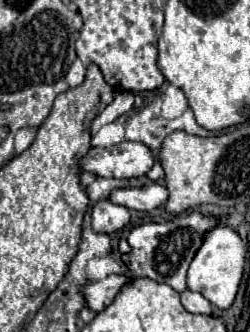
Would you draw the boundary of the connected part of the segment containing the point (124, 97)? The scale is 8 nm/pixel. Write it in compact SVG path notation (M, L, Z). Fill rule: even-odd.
M118 92L116 98L114 98L114 102L108 104L96 116L96 120L92 122L92 134L96 134L104 124L110 124L110 122L114 122L120 116L126 116L132 110L132 104L134 104L134 94L132 92Z

